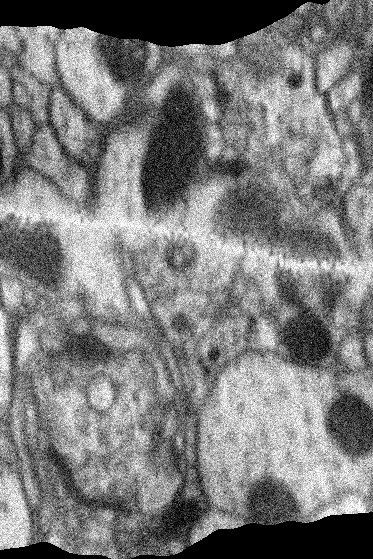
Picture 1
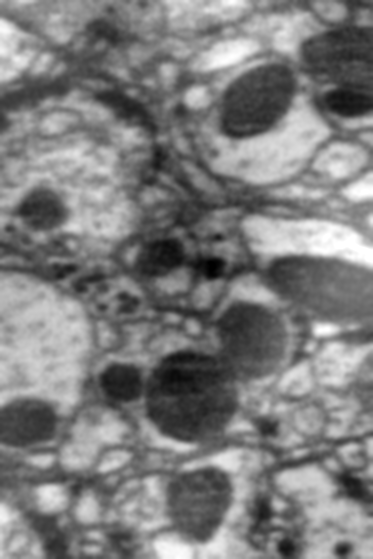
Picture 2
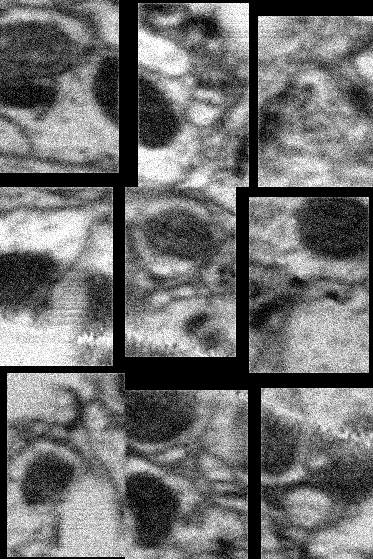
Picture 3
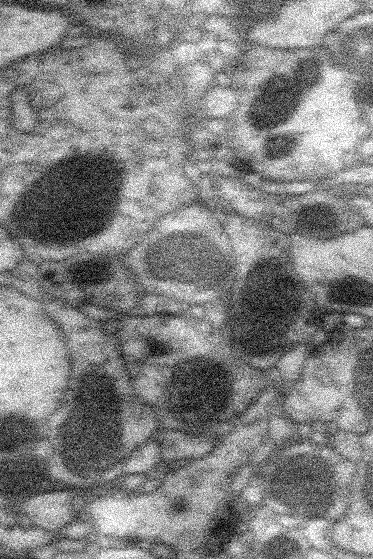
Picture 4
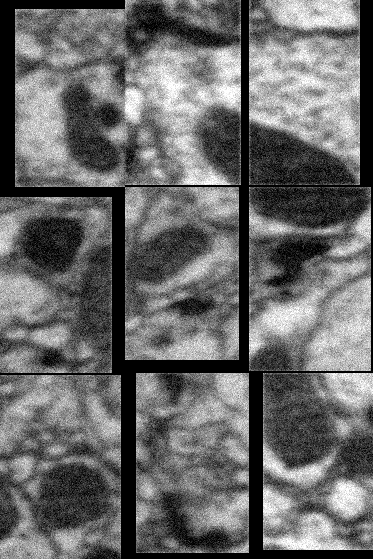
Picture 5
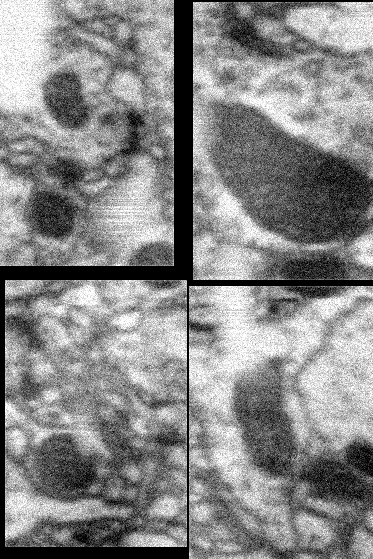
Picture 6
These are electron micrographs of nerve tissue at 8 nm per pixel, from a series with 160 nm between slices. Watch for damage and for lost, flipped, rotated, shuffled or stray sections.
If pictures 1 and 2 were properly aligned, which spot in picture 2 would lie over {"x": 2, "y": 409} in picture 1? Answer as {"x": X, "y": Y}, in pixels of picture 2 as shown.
{"x": 77, "y": 76}

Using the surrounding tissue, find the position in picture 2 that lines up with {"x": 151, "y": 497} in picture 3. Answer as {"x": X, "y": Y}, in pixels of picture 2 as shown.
{"x": 195, "y": 491}

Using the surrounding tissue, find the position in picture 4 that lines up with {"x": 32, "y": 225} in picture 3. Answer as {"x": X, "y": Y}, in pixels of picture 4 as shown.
{"x": 320, "y": 237}

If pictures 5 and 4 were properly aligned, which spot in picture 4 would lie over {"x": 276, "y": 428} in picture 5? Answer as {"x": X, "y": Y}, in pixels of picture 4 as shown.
{"x": 109, "y": 439}

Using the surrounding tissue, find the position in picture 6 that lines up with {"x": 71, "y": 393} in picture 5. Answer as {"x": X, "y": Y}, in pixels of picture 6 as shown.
{"x": 69, "y": 365}

